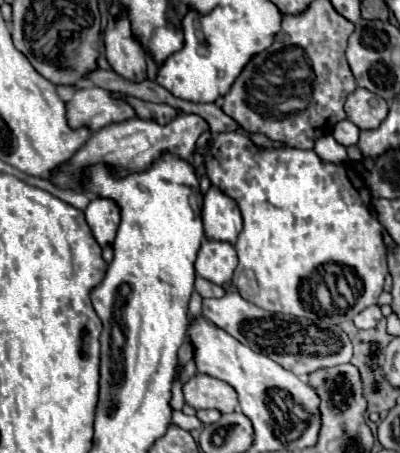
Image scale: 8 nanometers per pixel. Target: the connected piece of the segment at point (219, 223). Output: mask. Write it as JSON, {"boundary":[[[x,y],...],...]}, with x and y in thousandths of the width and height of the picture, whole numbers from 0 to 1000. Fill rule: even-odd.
{"boundary":[[[525,411],[510,433],[505,490],[520,525],[585,539],[605,508],[605,468],[570,428],[540,411]]]}

